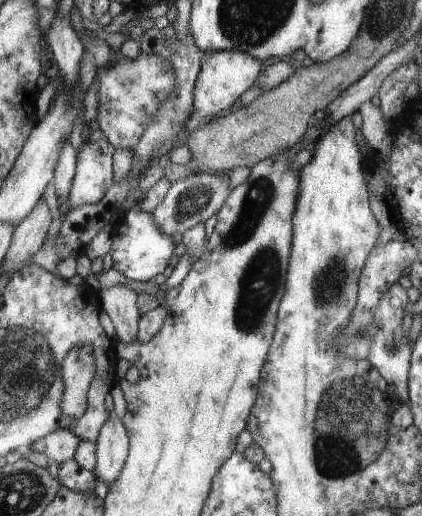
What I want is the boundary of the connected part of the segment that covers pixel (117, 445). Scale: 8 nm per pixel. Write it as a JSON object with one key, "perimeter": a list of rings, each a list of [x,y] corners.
{"perimeter":[[[112,413],[112,417],[100,427],[95,442],[96,466],[92,469],[95,479],[102,480],[106,485],[114,482],[116,475],[120,475],[129,450],[130,437],[127,436],[127,429],[124,428],[123,421]]]}

